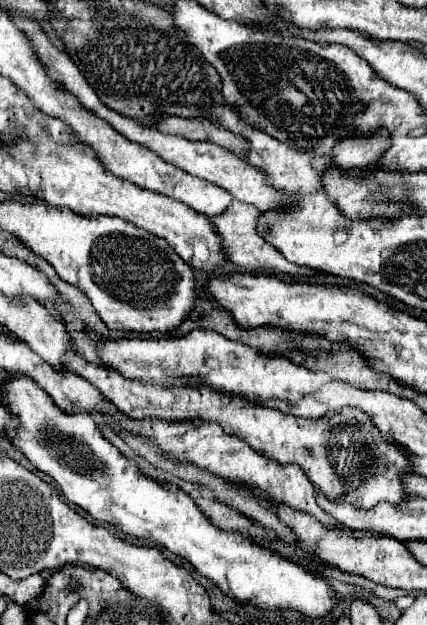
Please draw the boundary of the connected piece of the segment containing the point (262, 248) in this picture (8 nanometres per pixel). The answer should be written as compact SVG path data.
M233 200L227 214L215 216L215 220L211 220L211 226L215 228L215 232L219 232L221 238L223 238L223 248L227 248L227 258L229 258L233 264L241 266L243 270L247 270L247 272L255 272L255 270L257 270L257 272L267 272L267 270L271 268L271 270L275 270L275 272L287 272L287 274L293 274L293 276L297 276L297 274L299 274L299 276L317 274L317 272L313 272L313 270L309 270L309 268L301 268L301 266L295 266L295 264L283 260L283 254L281 254L277 248L273 248L269 242L265 242L265 240L257 234L255 224L257 224L259 214L261 214L261 212L259 212L255 206Z

